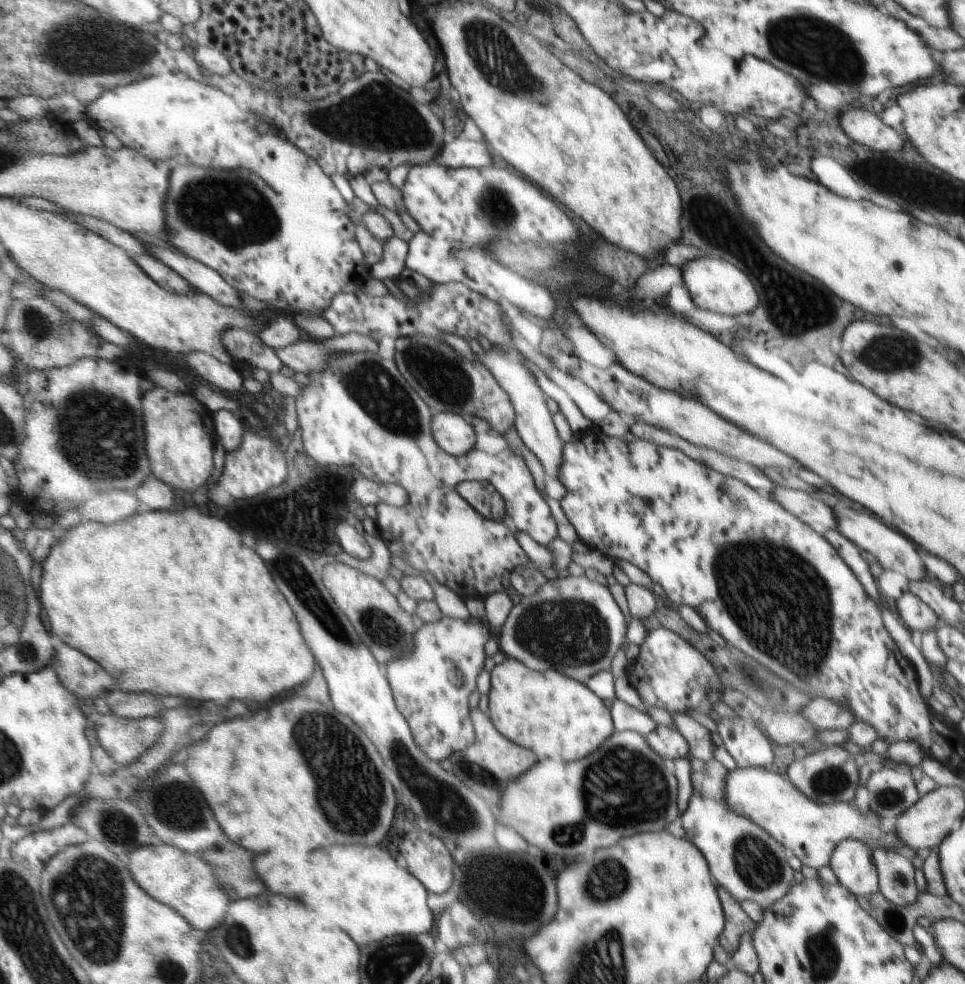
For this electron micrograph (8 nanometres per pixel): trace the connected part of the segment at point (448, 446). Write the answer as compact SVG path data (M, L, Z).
M447 412L432 417L431 433L438 446L455 457L468 454L476 442L476 434L469 419Z

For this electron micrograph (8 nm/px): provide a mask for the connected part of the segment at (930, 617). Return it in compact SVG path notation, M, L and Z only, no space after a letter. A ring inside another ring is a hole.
M907 589L897 600L897 609L901 620L910 631L919 630L924 634L938 630L937 614Z

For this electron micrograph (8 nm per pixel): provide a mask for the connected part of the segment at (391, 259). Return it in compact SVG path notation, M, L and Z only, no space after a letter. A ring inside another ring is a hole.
M395 236L383 243L383 255L380 262L371 265L371 277L378 280L396 280L405 269L405 258L409 244Z

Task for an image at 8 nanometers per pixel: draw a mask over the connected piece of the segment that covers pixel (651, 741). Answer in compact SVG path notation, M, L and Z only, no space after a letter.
M656 725L656 728L645 736L645 739L648 746L650 746L660 758L676 760L676 758L689 757L688 741L675 727Z

